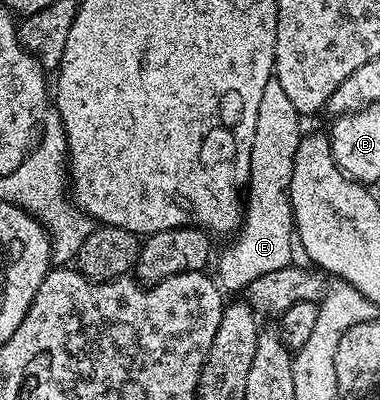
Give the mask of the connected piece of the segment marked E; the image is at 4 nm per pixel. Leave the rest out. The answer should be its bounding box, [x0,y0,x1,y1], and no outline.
[215,75,303,292]

